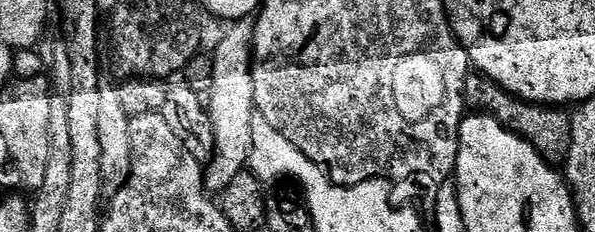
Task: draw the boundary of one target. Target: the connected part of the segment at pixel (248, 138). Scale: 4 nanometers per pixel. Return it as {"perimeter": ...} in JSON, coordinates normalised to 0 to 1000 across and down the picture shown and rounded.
{"perimeter":[[[403,86],[392,99],[380,155],[368,181],[360,224],[356,284],[356,388],[350,487],[361,586],[361,664],[351,694],[339,759],[339,793],[348,832],[371,841],[403,741],[412,737],[424,638],[424,509],[430,487],[427,362],[424,328],[425,99]]]}

